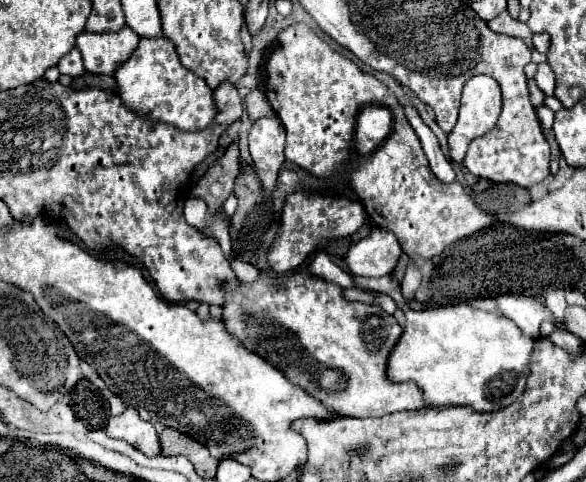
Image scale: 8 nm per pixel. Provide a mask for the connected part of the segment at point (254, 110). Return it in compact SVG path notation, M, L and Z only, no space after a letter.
M256 88L252 90L246 98L246 108L248 108L248 116L250 120L258 120L262 116L274 116L274 110L270 108L270 102L266 98L266 92L262 88Z

